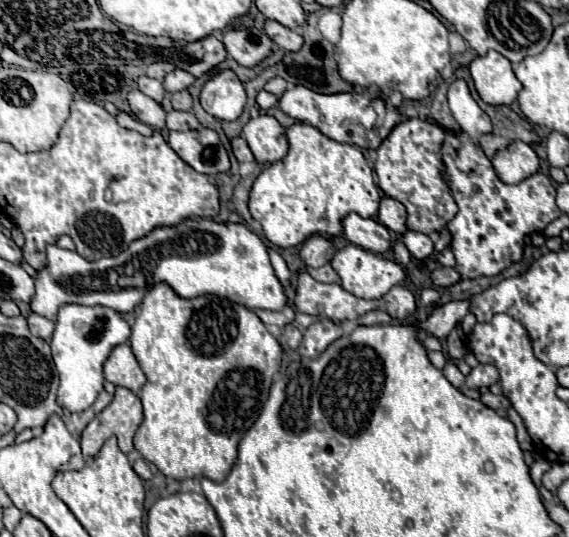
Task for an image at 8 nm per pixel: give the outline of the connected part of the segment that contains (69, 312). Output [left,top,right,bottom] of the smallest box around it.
[51,304,131,412]

